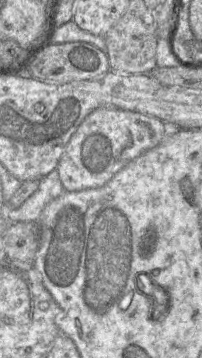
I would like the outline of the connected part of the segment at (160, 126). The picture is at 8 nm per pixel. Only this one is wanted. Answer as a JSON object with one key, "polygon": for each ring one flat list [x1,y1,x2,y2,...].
{"polygon":[[97,108,71,136,57,166,65,191,99,188,130,161,158,146,167,136,167,124,145,114,118,108]]}

